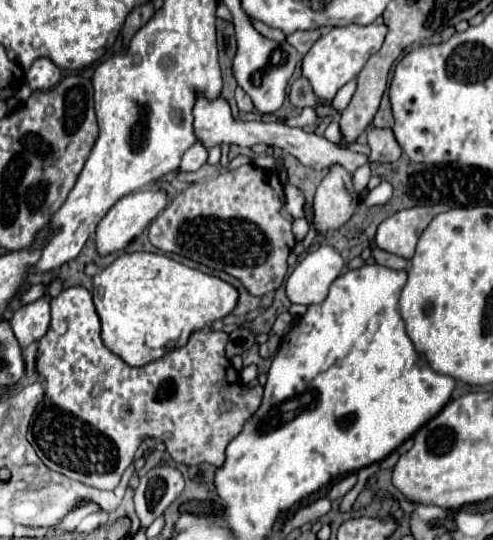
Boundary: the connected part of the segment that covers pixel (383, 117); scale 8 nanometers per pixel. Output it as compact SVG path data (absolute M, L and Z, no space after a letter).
M388 95L382 97L382 103L380 103L380 109L372 121L374 127L380 127L380 129L390 129L394 125L394 117L392 117L392 109L390 109L390 101L388 101Z

